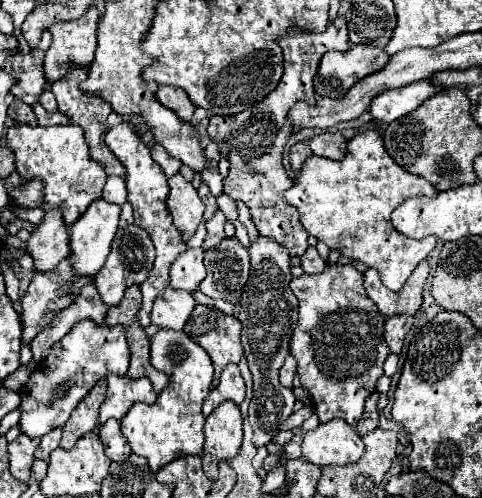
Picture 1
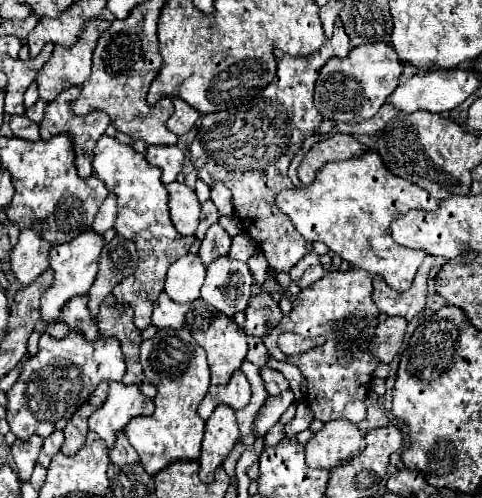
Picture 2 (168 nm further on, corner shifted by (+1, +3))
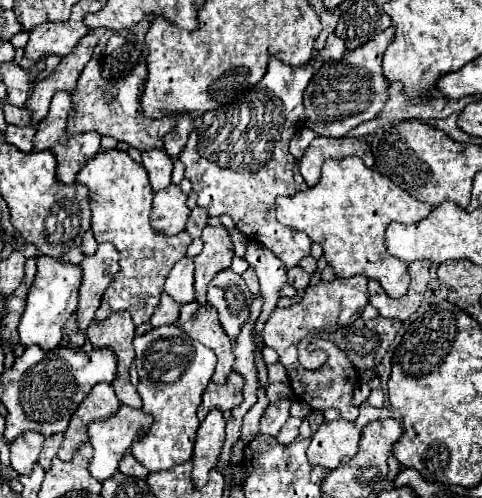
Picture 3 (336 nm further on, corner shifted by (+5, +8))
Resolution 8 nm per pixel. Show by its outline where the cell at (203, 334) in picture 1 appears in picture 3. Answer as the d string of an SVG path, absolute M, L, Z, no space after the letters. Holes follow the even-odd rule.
M190 302L180 308L180 328L194 340L202 342L204 346L212 348L218 356L216 372L212 376L212 382L224 384L226 376L232 372L234 354L232 354L232 342L222 332L222 326L218 322L218 312L208 304L200 308L200 304Z

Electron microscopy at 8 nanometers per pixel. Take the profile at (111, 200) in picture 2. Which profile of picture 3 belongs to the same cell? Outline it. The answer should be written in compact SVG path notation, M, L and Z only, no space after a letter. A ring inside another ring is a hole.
M88 230L86 234L84 234L84 240L82 240L82 244L80 244L80 250L82 250L82 254L84 256L92 256L94 252L96 252L96 240L94 240L94 234L92 234L92 230Z

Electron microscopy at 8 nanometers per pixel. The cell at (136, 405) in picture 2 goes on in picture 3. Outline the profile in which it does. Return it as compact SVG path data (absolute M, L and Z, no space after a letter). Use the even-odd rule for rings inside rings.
M120 406L120 412L116 412L116 416L112 416L112 420L102 420L102 422L92 422L88 426L88 434L90 434L90 444L94 448L94 458L90 462L90 472L98 482L104 482L108 478L112 478L118 472L118 464L124 458L124 454L130 452L130 446L140 440L144 436L144 432L148 432L152 424L152 418L148 414L144 414L142 410L134 410L128 406Z

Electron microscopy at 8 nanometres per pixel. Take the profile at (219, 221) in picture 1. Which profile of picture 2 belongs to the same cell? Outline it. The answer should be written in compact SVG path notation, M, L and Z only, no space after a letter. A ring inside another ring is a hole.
M214 223L206 231L206 237L202 239L198 255L204 261L204 265L210 265L210 261L214 261L216 257L228 255L228 249L230 249L230 235L220 227L220 223Z

